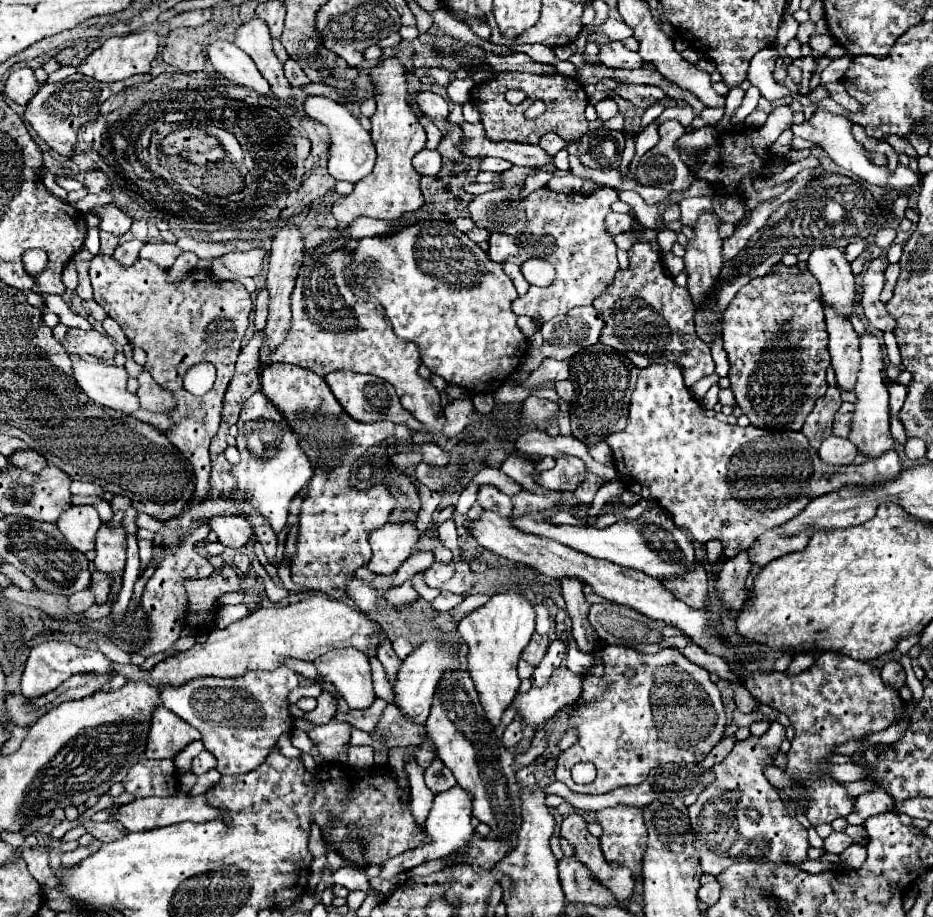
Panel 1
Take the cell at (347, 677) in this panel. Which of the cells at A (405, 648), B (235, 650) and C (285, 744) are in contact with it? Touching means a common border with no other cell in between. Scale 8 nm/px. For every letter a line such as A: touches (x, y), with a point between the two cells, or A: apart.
A: apart
B: touches (343, 647)
C: apart

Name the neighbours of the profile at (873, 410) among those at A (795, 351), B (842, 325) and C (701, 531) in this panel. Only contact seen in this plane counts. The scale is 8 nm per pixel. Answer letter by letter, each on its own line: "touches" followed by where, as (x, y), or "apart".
A: apart
B: touches (859, 363)
C: touches (882, 451)

